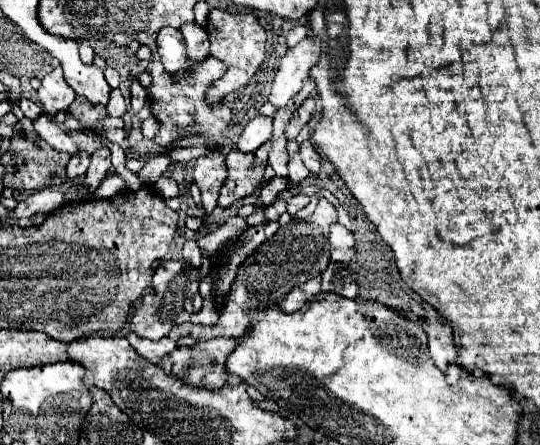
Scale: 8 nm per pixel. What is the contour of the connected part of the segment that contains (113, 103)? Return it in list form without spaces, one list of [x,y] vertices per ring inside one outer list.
[[[111,89],[111,97],[109,97],[109,103],[107,103],[107,111],[111,117],[123,117],[123,113],[127,111],[125,107],[125,99],[121,95],[119,89]]]

